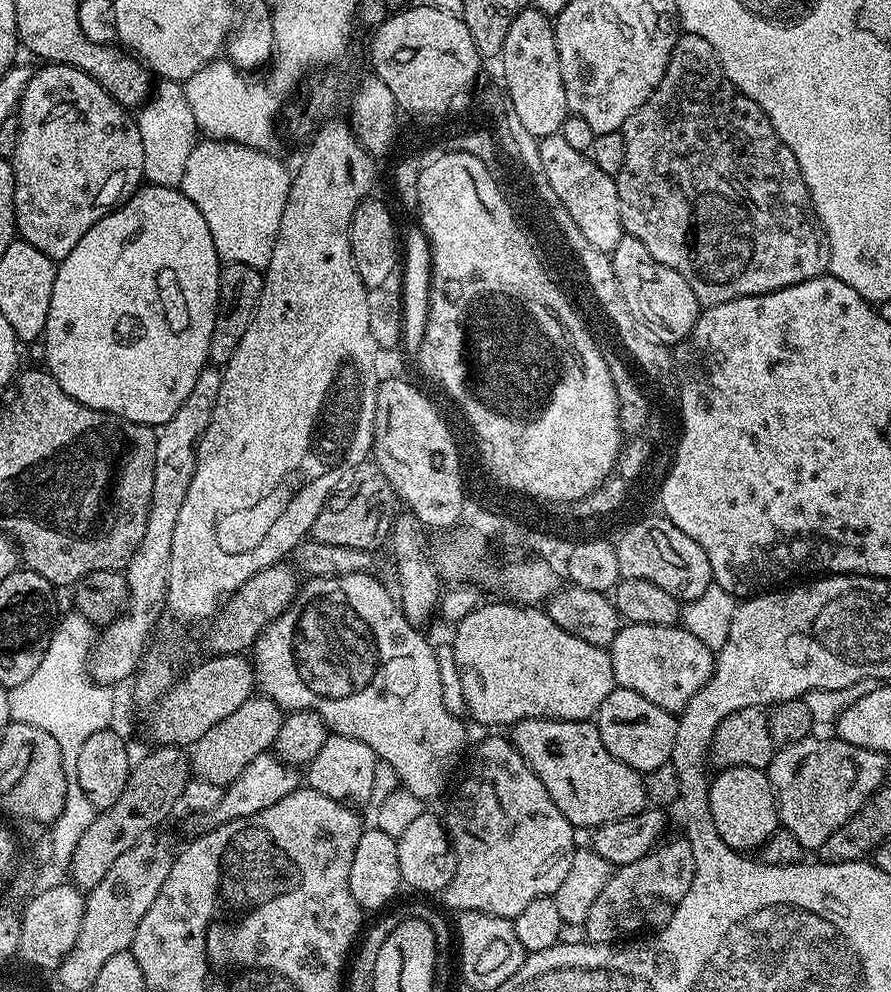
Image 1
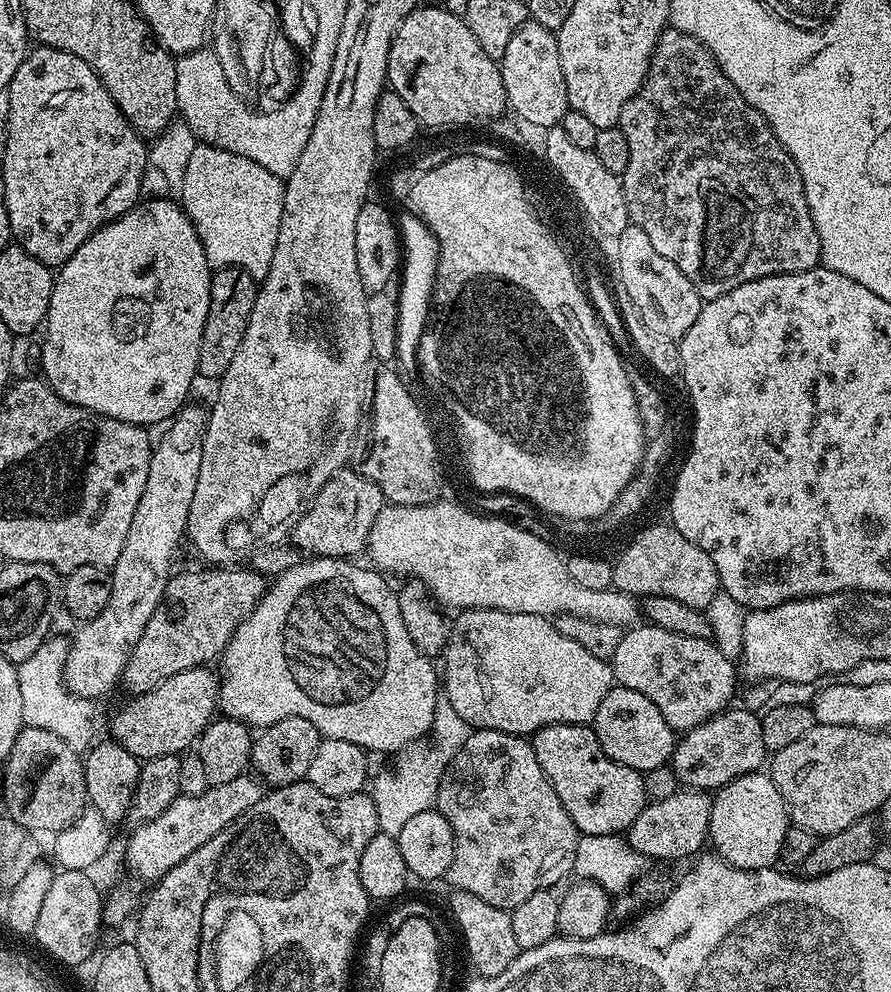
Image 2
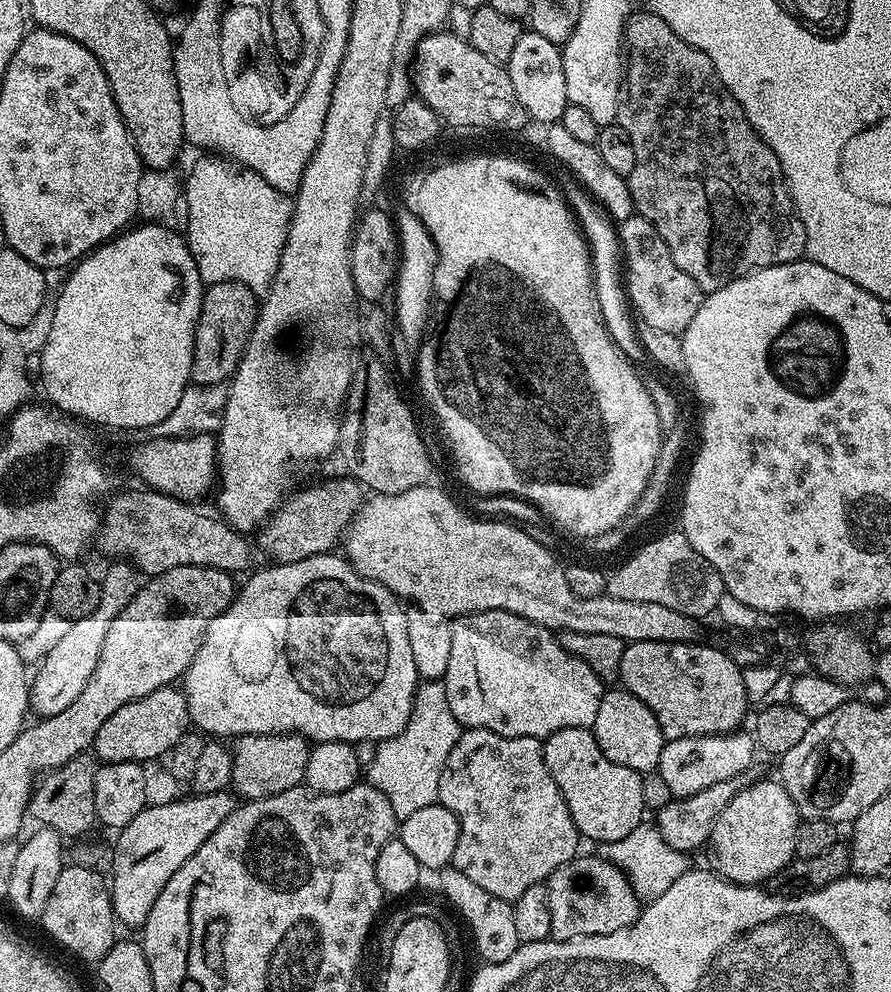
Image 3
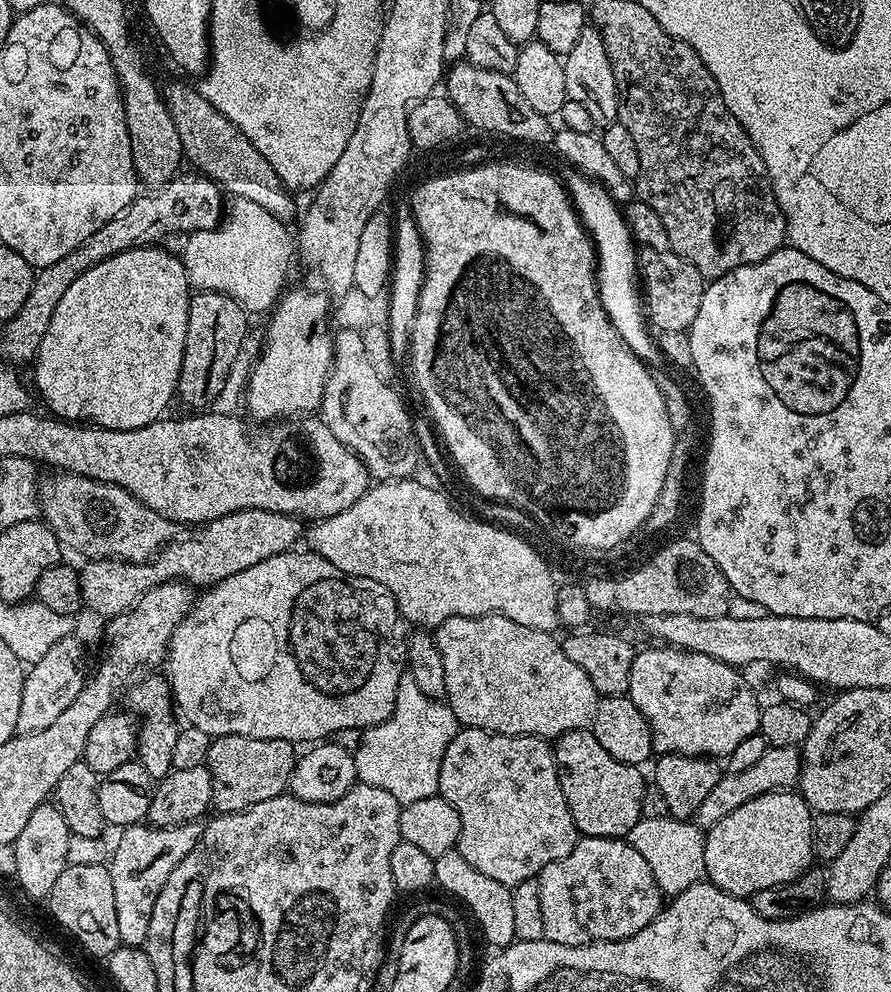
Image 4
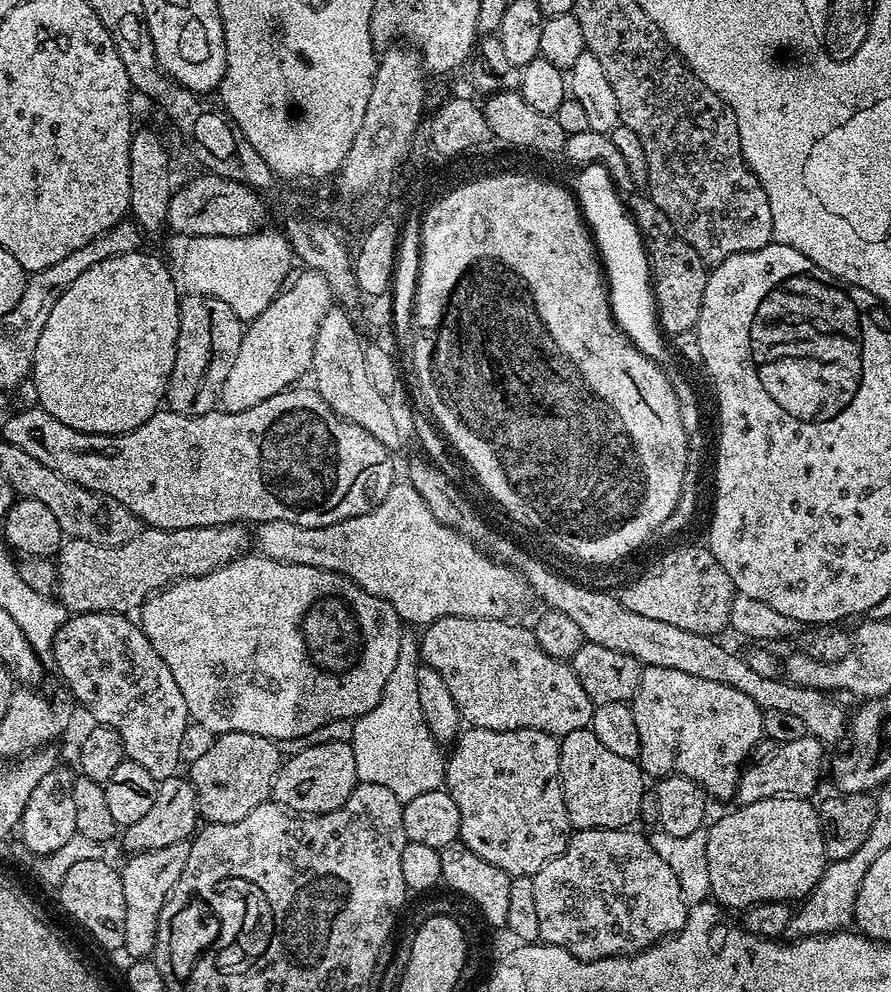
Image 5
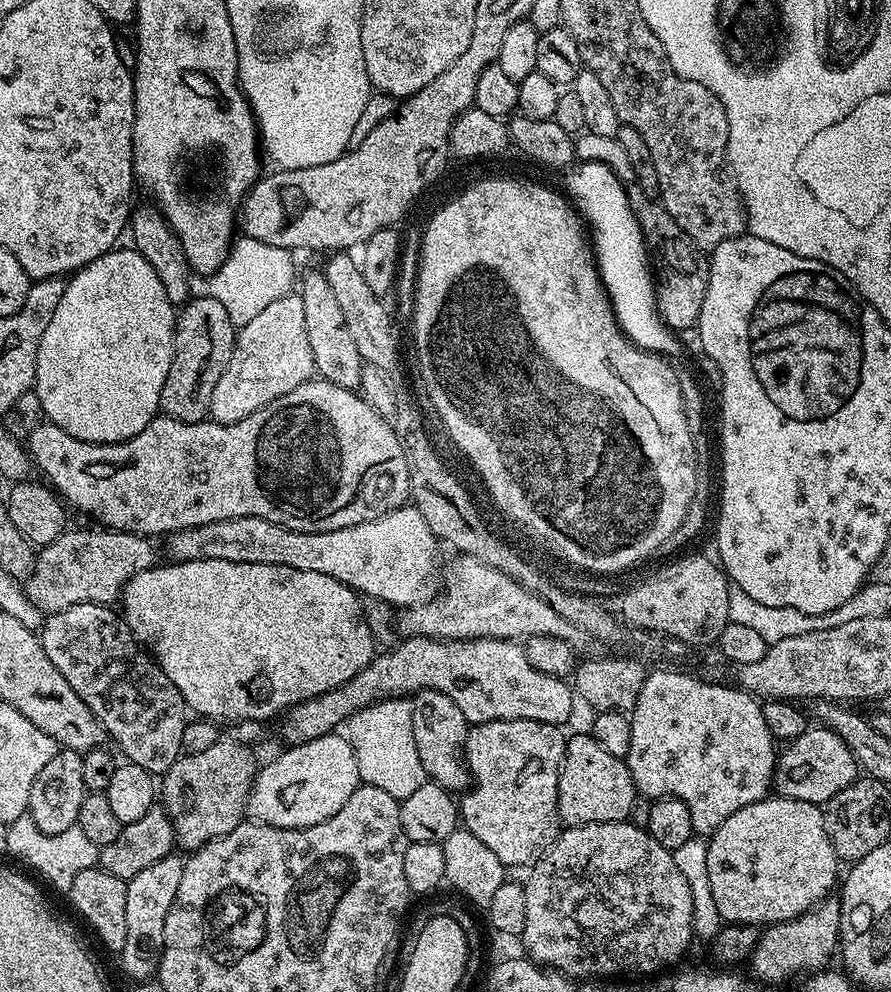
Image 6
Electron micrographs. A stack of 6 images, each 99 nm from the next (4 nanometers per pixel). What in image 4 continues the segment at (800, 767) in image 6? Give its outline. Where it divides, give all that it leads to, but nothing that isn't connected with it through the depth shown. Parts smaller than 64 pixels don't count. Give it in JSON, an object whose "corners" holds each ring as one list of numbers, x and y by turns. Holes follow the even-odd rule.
{"corners":[[771,746,765,747,763,750,765,752,757,760,750,761,745,768,738,769,736,773,725,771,721,775,714,790,710,790,710,794,706,794,706,798,702,801,702,806,698,806,694,817,697,826,707,830,718,822,722,822,722,818,726,818,726,814,734,814,734,810,738,810,738,806,746,806,746,802,750,802,762,794,792,790,797,787,800,779,801,753,796,748,773,748]]}

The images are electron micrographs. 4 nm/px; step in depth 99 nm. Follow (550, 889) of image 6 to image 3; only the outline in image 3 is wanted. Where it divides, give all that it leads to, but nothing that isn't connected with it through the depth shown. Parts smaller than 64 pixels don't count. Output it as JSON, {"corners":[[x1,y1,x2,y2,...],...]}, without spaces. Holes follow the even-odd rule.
{"corners":[[600,854,577,855,569,864,563,864,558,870,554,870,554,874,548,876,546,883,550,894,550,930,553,940,577,940,587,936,614,934,614,930,622,930,633,924,642,911,642,901,636,897,624,871]]}

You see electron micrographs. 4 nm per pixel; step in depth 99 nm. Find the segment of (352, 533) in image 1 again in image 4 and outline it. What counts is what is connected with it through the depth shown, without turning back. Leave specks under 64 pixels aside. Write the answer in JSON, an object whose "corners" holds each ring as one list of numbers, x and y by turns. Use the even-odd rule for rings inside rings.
{"corners":[[238,510,229,516,214,518,195,529,196,536,188,536,171,540,164,545,151,560,145,560,143,564,135,564,129,560,93,560,89,559,85,568,79,569,80,585,84,598,84,608,87,611,97,612,103,618,111,618,122,614,128,608,133,608,150,589,159,584,165,584,168,580,182,580,193,586,211,586,239,574,241,570,250,570,250,566,258,566,266,558,274,558,274,554,293,551,296,544,301,543,302,528,301,521,295,516,287,516,274,510]]}

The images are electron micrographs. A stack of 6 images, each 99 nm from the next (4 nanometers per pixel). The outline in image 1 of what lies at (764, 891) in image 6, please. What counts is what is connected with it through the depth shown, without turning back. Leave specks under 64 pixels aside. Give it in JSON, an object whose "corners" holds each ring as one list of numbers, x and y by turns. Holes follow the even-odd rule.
{"corners":[[722,768,711,777,708,786,710,798,710,814,714,814,714,826,718,826,718,834,722,834,722,842,737,850,759,849,778,830,780,813,776,806,776,791,768,781,767,771,759,768]]}

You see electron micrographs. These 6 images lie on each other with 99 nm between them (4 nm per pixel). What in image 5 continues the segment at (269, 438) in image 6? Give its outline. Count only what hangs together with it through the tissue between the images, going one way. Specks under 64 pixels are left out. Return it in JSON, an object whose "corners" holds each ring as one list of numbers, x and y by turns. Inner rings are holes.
{"corners":[[293,386,287,392,274,394,274,398,266,398,266,402,258,402,258,406,250,406,250,410,241,412,225,412,213,410,201,416,187,416,171,410,158,410,142,426,138,426,132,432,121,432,118,436,101,436,98,432,79,432,66,422,58,422,54,414,50,414,45,408,28,406,24,412,16,412,4,424,3,439,9,440,18,450,26,450,30,458,38,458,42,466,54,470,54,474,62,474,70,482,82,486,91,492,104,492,110,498,122,502,126,510,130,510,133,516,139,518,149,528,165,528,166,530,182,530,183,528,201,528,202,526,218,526,219,524,239,524,247,522,249,525,265,524,271,520,282,522,294,522,294,526,330,526,334,522,342,522,346,518,354,518,358,514,366,514,376,504,386,498,389,488,389,479,393,477,392,458,386,446,374,438,357,424,344,420,334,409,327,404,319,392,311,387]]}

